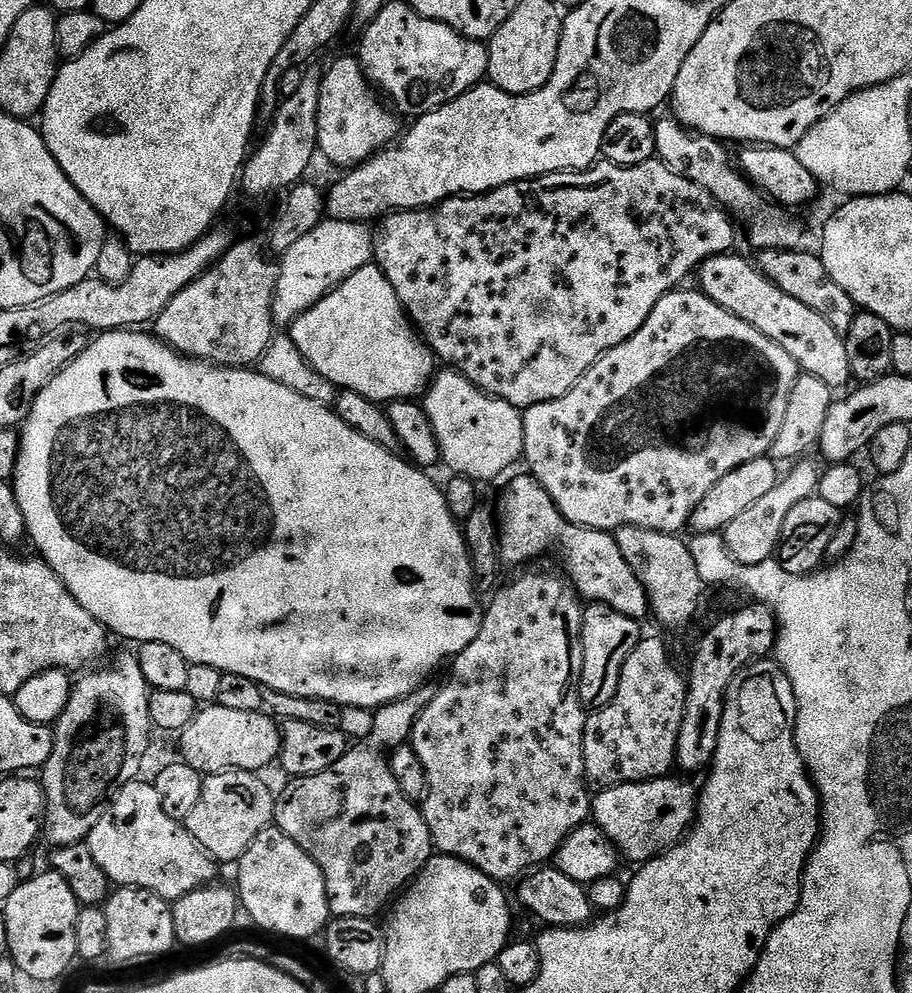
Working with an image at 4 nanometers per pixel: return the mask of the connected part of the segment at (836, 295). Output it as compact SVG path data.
M782 248L761 251L758 267L766 274L766 278L770 278L770 282L774 282L774 286L778 286L778 290L786 290L786 294L790 294L790 298L798 298L798 302L802 302L802 306L810 306L810 310L822 314L826 318L826 322L830 322L830 326L834 326L836 332L847 334L858 311L855 302L850 298L850 294L846 294L846 290L842 290L842 286L838 286L838 282L834 282L834 278L830 278L830 274L826 274L826 266L820 261L819 255L815 251L804 251Z

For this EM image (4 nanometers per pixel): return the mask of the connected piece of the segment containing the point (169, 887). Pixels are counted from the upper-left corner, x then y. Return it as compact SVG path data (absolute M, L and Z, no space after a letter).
M131 780L116 791L105 807L98 826L90 830L86 847L94 862L102 866L113 885L141 888L175 902L199 888L209 887L216 876L217 861L190 834L181 821L162 810L155 783Z

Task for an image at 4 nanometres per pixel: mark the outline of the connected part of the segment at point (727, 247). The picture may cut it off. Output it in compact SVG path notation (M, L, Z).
M658 158L647 160L642 166L634 166L633 168L623 168L617 164L597 162L591 168L585 168L583 172L551 172L548 176L537 176L534 180L519 180L517 184L507 184L501 188L496 188L493 192L485 192L479 196L455 196L453 200L443 200L434 208L421 208L415 212L389 212L375 225L372 234L372 254L376 267L384 271L390 286L394 286L394 294L398 294L400 305L407 312L408 319L412 321L424 343L432 349L437 361L444 363L445 360L448 363L445 365L449 369L461 372L470 383L481 388L487 396L497 396L499 400L510 402L510 406L523 410L535 404L562 398L562 394L571 390L580 381L582 374L586 374L586 370L590 370L590 366L594 366L594 362L598 362L598 358L602 358L610 350L614 350L614 346L626 342L626 338L634 338L634 334L638 334L638 330L642 330L642 322L646 322L646 318L650 318L654 306L658 306L658 302L662 302L665 294L677 291L683 285L680 283L691 272L693 275L705 260L715 256L723 256L735 249L732 248L736 244L735 227L737 228L737 225L734 223L733 217L728 215L728 211L712 195L706 190L702 190L702 186L690 182L684 176L674 174L674 170L670 170Z

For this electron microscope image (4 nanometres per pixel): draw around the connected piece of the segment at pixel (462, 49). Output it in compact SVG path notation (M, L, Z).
M389 2L363 32L358 51L360 65L369 81L389 101L392 99L401 113L423 114L441 108L487 77L488 49L481 41L466 38L442 22L422 18L411 3Z

